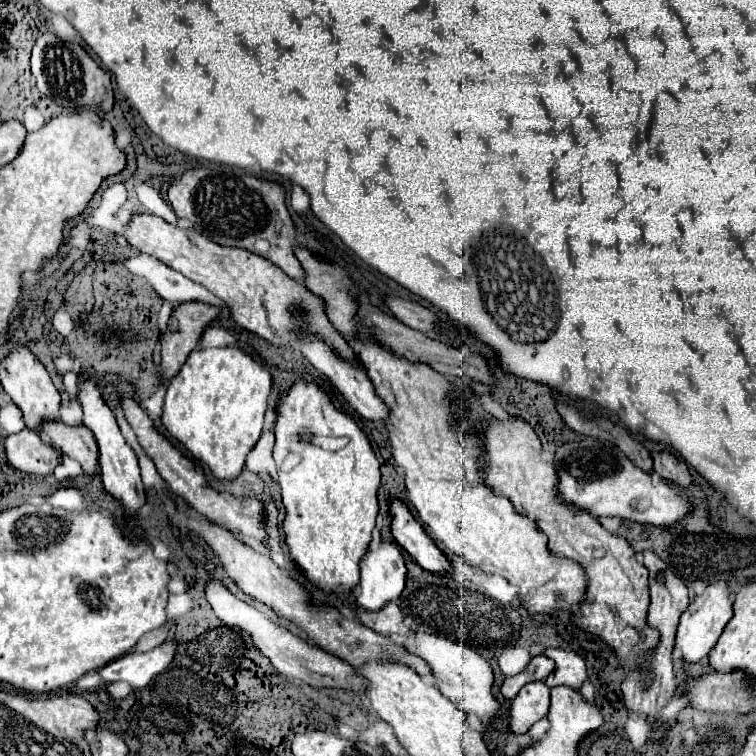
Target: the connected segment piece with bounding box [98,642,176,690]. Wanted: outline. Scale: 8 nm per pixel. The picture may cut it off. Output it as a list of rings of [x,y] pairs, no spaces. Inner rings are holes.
[[[166,642],[144,654],[128,652],[124,656],[112,660],[104,668],[100,668],[98,674],[104,680],[104,684],[128,682],[134,690],[144,688],[156,674],[160,674],[172,662],[174,650],[176,650],[176,644]]]

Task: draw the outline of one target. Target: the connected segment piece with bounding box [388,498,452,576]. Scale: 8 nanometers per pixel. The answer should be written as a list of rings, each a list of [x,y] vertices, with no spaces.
[[[390,498],[388,504],[390,504],[390,514],[392,514],[390,530],[392,530],[392,538],[396,540],[396,544],[402,550],[406,550],[424,570],[446,576],[452,564],[440,552],[434,540],[424,532],[424,528],[414,520],[408,506],[398,498]]]

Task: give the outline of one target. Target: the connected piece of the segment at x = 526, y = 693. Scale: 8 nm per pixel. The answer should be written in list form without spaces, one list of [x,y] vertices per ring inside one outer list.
[[[544,680],[526,684],[512,700],[510,730],[516,734],[528,732],[536,720],[548,714],[548,710],[550,710],[550,688],[544,684]]]

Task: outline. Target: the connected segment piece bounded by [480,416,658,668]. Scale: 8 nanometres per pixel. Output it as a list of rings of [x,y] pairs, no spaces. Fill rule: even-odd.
[[[488,416],[480,430],[482,440],[482,478],[484,484],[498,496],[512,500],[514,508],[536,522],[548,536],[548,548],[554,554],[580,562],[588,574],[588,590],[582,604],[574,608],[578,628],[600,636],[608,642],[622,664],[628,660],[632,668],[648,650],[658,644],[658,632],[646,626],[648,610],[648,570],[636,562],[630,544],[616,534],[604,530],[594,516],[584,510],[566,506],[554,498],[556,470],[552,462],[540,458],[540,440],[530,424],[520,416],[498,420]]]

